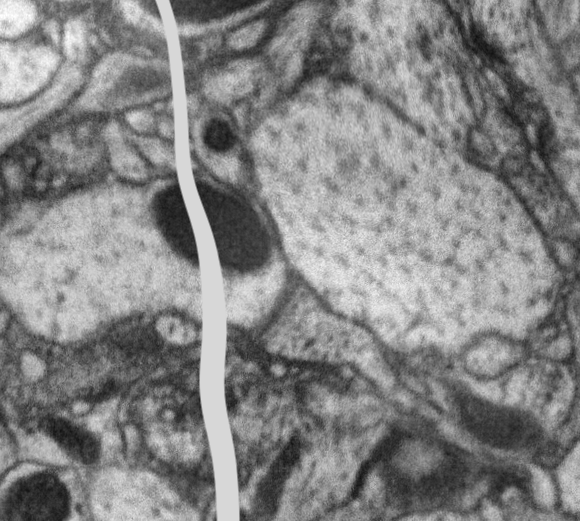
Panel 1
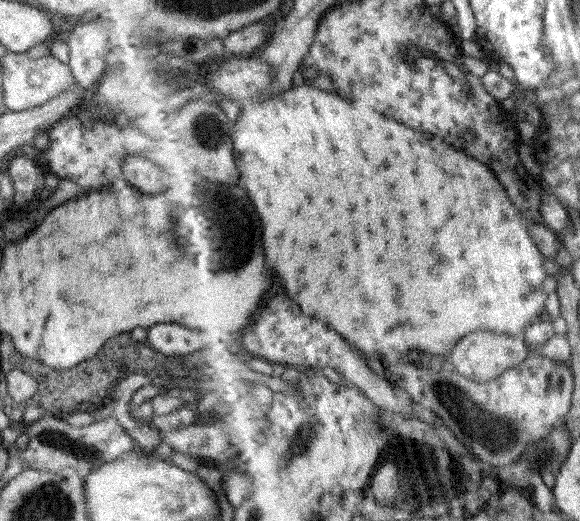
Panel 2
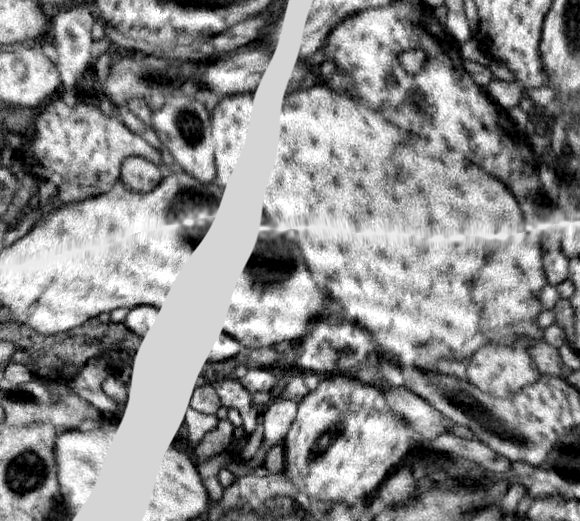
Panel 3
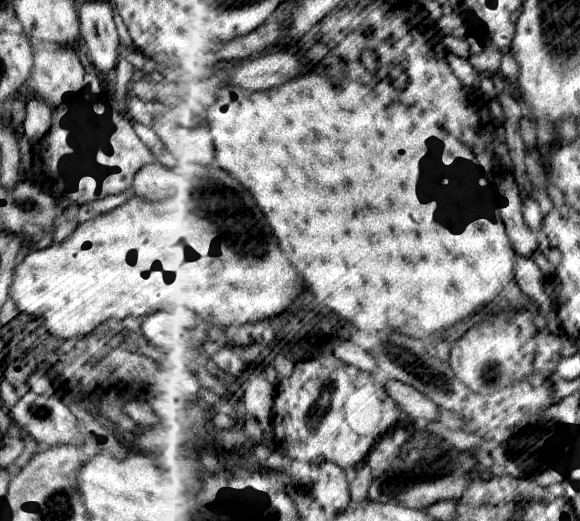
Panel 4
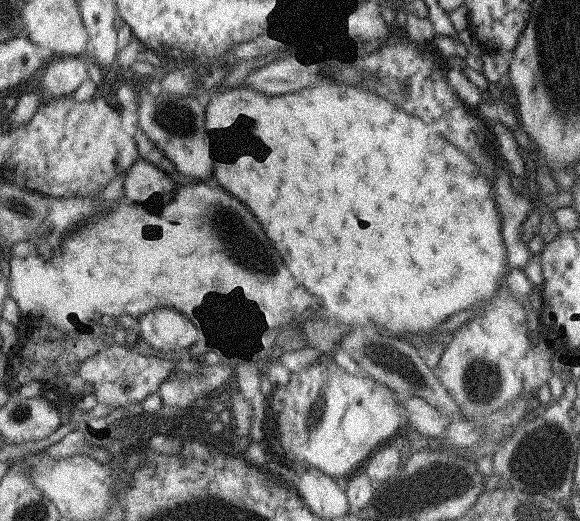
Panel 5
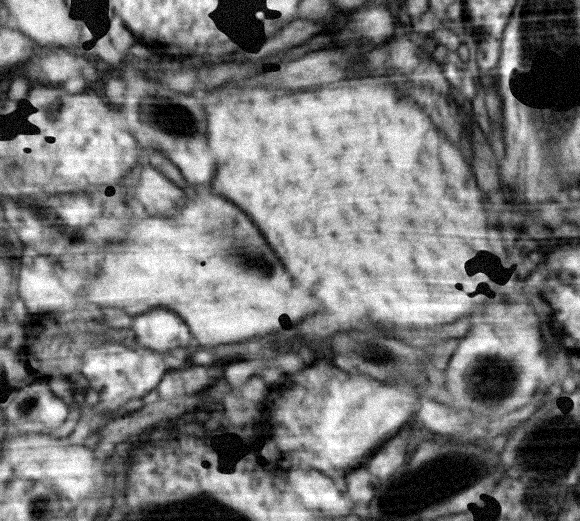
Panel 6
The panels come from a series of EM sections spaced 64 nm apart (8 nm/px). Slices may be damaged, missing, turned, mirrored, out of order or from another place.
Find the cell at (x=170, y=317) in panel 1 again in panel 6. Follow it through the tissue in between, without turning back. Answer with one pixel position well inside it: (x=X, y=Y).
(x=162, y=330)

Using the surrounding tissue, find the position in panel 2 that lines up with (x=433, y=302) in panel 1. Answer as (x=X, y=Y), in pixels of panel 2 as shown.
(x=412, y=301)

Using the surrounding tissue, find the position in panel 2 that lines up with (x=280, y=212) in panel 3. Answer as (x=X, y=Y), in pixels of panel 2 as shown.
(x=266, y=197)

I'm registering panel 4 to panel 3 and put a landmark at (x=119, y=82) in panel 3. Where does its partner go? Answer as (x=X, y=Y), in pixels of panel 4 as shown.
(x=136, y=92)

